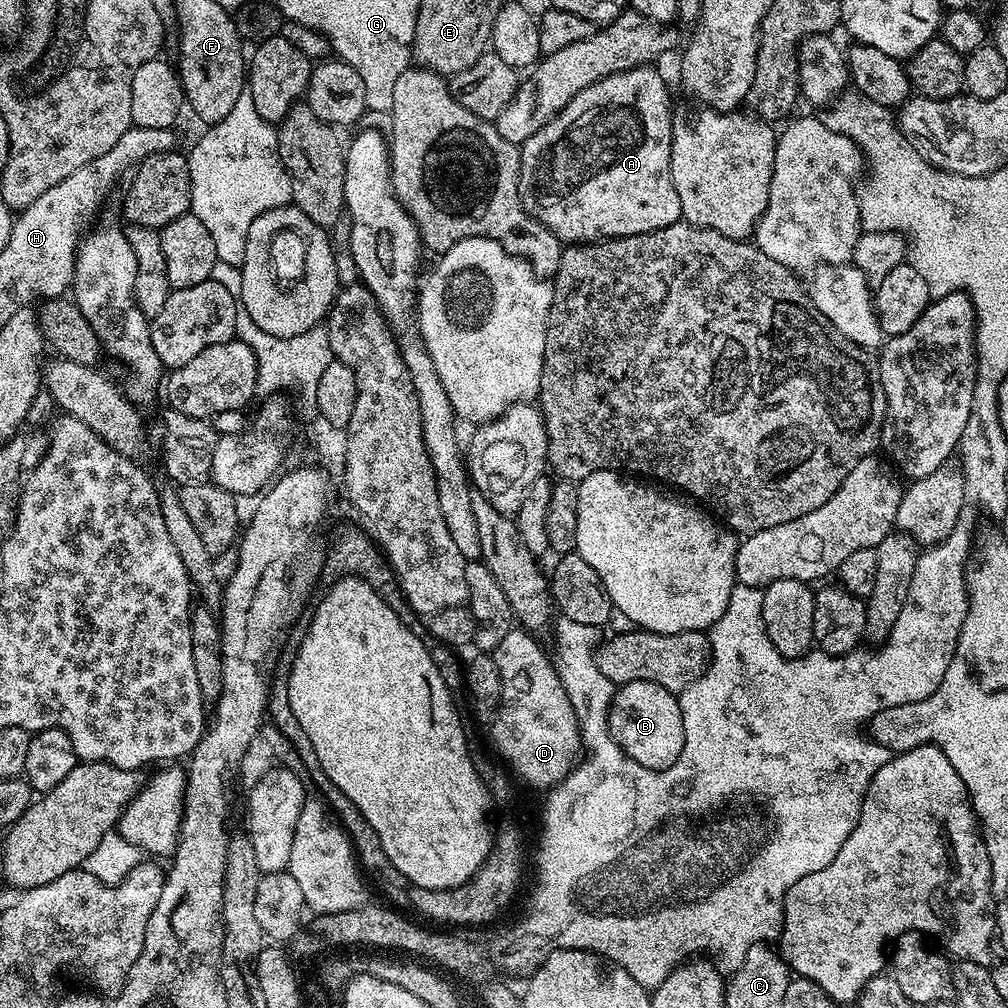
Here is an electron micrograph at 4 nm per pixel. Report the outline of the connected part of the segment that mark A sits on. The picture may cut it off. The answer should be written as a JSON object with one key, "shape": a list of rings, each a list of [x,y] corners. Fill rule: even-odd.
{"shape":[[[641,66],[625,72],[611,72],[598,82],[594,82],[573,94],[566,101],[560,113],[546,122],[538,134],[534,134],[520,150],[520,201],[528,215],[545,224],[565,245],[586,244],[597,240],[615,240],[618,236],[633,236],[643,232],[653,232],[677,223],[681,219],[678,190],[674,190],[672,177],[672,100],[668,97],[668,88],[664,80],[655,72],[655,67]]]}

